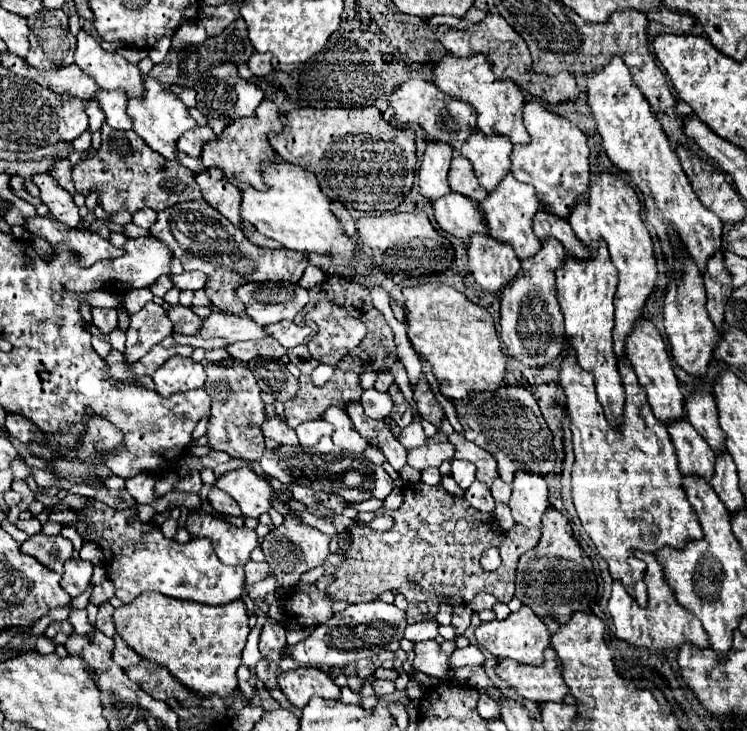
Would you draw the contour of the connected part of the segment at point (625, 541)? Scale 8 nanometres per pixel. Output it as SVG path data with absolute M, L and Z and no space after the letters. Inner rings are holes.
M566 348L566 350L568 350L568 354L562 362L560 386L564 388L564 394L568 400L566 412L568 412L568 418L572 424L572 436L574 436L574 454L576 454L576 462L574 462L574 470L572 470L574 506L576 506L578 518L580 518L586 534L592 538L600 556L606 560L612 580L622 582L624 588L630 592L630 596L634 596L634 600L642 608L646 608L646 604L648 604L648 592L646 592L646 584L644 584L646 564L634 556L634 550L642 550L648 554L656 554L664 546L672 546L672 548L680 550L688 542L702 540L704 534L698 524L698 516L696 516L694 508L690 506L686 492L682 488L682 474L676 468L676 450L672 448L668 430L652 414L646 392L644 392L644 388L640 388L636 374L630 368L630 362L620 360L620 364L618 364L622 382L626 388L624 424L620 430L610 430L604 410L600 408L600 402L596 398L594 384L586 380L586 372L578 366L570 348Z

